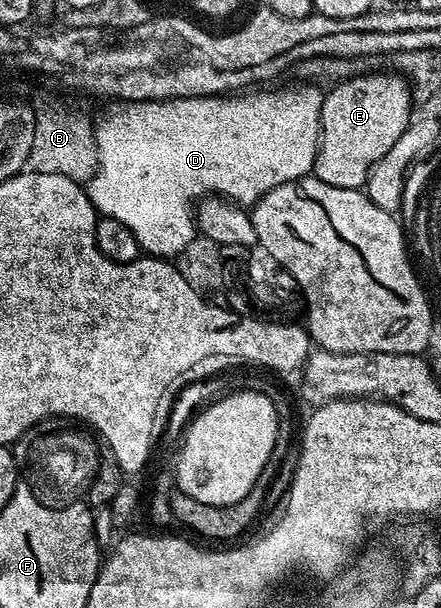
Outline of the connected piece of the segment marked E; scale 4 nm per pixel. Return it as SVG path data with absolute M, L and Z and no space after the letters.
M388 70L352 77L328 90L320 108L320 147L314 175L330 186L363 189L372 167L412 123L412 108L414 101L408 80Z

